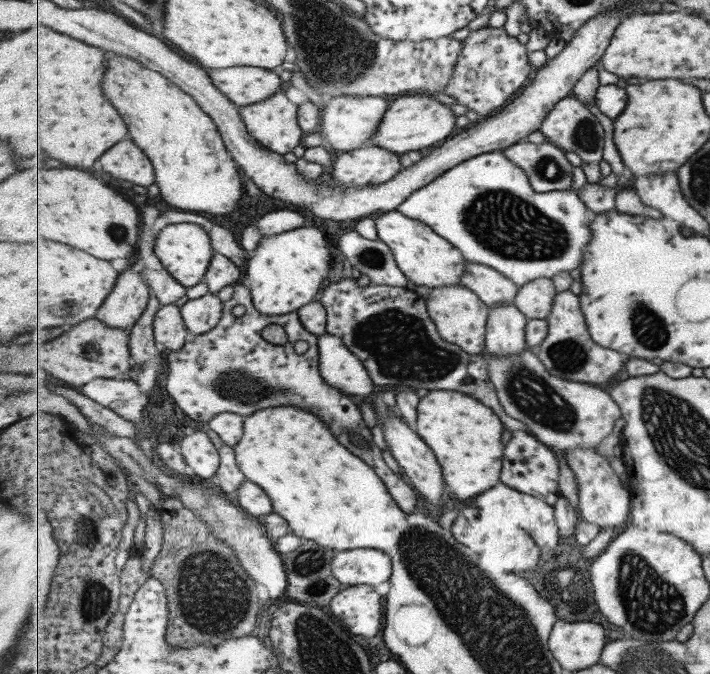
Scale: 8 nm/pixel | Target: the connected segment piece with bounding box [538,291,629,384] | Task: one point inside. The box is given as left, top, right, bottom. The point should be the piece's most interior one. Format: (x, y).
(569, 351)

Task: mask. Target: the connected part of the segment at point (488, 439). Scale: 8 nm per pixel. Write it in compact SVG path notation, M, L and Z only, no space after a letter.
M428 391L419 404L417 430L435 450L439 462L443 462L443 472L447 474L446 488L461 500L483 494L502 480L505 429L499 415L490 406L481 404L479 399L465 393Z

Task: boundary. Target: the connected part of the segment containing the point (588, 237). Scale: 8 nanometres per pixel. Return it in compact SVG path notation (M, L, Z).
M503 151L481 154L450 168L437 180L413 192L398 206L398 211L427 224L462 250L467 261L490 266L521 286L538 278L552 279L559 273L581 268L585 248L594 238L595 216L577 190L536 191L526 171L507 159Z

